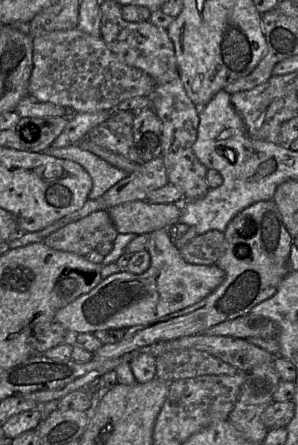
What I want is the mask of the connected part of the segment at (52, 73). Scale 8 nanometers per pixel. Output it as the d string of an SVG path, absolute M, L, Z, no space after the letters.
M75 28L33 38L33 69L28 94L42 102L63 106L69 113L113 111L126 99L149 97L154 86L151 76L126 64L102 37L94 37Z

